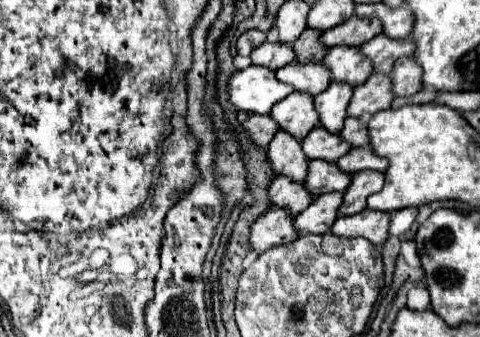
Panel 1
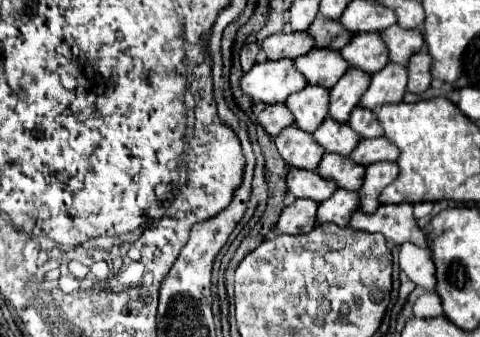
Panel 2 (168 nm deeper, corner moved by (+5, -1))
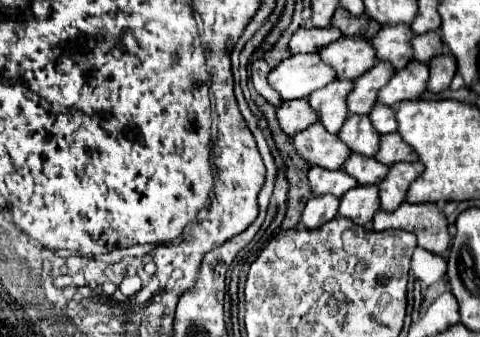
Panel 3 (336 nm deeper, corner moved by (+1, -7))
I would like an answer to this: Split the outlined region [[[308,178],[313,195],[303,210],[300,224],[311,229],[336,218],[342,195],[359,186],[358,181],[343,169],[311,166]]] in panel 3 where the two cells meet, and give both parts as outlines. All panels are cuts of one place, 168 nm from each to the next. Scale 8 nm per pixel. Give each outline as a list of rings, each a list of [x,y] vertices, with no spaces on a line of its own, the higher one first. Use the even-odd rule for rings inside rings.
[[[311,166],[308,178],[313,195],[332,194],[342,197],[350,189],[359,186],[358,181],[343,169],[327,170],[322,166]]]
[[[332,194],[312,195],[308,200],[301,217],[301,225],[311,229],[319,228],[336,218],[341,197]]]

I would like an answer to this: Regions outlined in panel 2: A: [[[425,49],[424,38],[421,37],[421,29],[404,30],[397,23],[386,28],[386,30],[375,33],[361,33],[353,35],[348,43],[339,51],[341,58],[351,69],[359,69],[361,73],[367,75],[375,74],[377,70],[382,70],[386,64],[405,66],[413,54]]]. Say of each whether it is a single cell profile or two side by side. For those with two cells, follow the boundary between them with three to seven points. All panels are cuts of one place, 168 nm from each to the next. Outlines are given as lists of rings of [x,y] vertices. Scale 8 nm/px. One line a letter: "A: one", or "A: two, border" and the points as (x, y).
A: two, border (381, 32), (379, 34), (380, 40), (384, 44), (389, 62)

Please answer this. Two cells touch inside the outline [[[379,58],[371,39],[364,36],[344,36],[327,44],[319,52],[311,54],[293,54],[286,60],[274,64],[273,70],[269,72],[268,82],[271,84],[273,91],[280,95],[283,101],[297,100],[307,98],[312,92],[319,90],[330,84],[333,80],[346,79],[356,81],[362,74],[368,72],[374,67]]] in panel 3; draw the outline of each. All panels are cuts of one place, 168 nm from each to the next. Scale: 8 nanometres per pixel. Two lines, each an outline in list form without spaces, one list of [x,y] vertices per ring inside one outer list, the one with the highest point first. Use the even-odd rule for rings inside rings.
[[[344,36],[319,51],[322,60],[336,69],[337,79],[356,81],[374,67],[379,58],[371,39],[364,36]]]
[[[319,52],[311,54],[293,54],[286,60],[274,64],[273,70],[269,72],[268,82],[271,84],[273,91],[280,95],[283,101],[297,100],[307,98],[312,92],[319,90],[337,79],[336,69],[322,60]]]

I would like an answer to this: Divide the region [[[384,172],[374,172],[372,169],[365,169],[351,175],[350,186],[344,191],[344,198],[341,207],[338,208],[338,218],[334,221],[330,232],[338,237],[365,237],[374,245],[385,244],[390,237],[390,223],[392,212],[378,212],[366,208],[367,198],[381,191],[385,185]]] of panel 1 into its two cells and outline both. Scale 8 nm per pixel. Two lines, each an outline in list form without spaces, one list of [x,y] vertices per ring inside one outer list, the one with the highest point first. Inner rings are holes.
[[[365,169],[351,175],[350,186],[344,191],[338,216],[356,215],[365,210],[367,198],[381,191],[385,185],[384,172]]]
[[[365,208],[361,213],[338,216],[330,232],[338,237],[365,237],[374,245],[385,244],[390,237],[392,212],[378,212]]]

